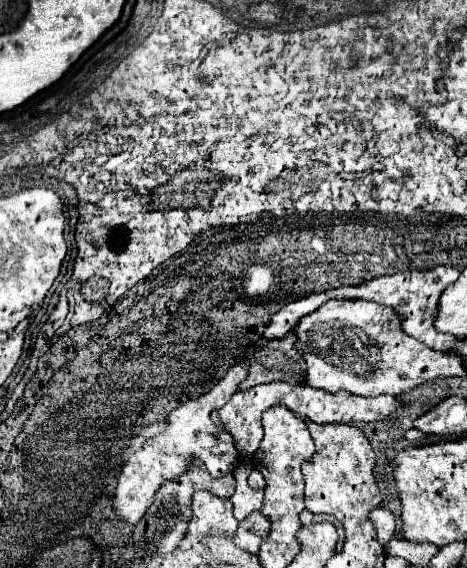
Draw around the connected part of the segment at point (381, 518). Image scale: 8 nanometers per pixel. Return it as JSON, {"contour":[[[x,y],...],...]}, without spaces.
{"contour":[[[380,507],[380,511],[372,511],[370,513],[370,519],[376,525],[380,543],[388,545],[388,541],[396,535],[396,517],[392,515],[392,511],[386,509],[386,507]]]}

